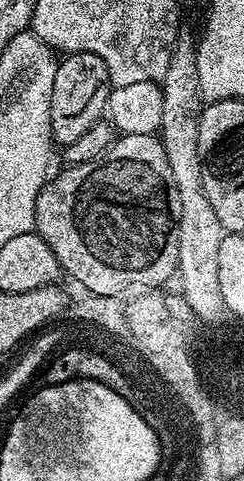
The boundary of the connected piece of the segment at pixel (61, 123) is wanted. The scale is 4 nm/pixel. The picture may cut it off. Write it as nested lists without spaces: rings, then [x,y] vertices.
[[[81,52],[68,53],[67,59],[62,59],[57,68],[57,76],[53,76],[53,92],[51,93],[51,137],[60,147],[65,148],[73,144],[73,140],[81,140],[85,132],[97,121],[107,108],[107,95],[109,93],[109,68],[105,68],[105,60],[101,56]]]

